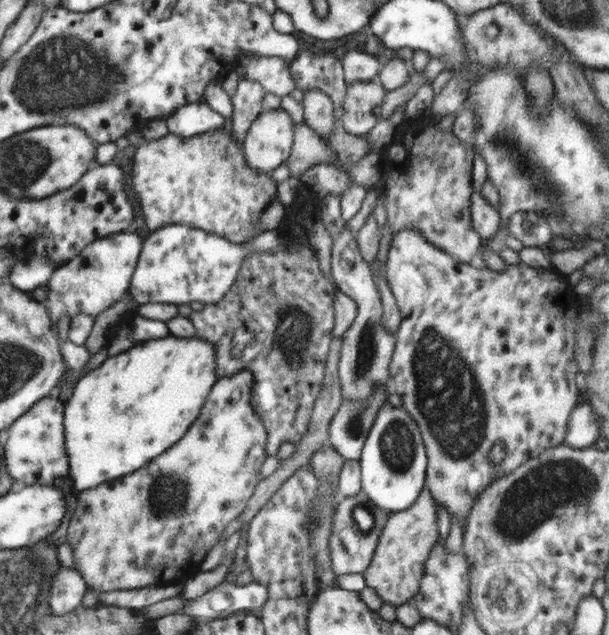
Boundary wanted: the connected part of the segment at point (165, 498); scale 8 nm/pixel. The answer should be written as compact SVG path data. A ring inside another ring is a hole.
M239 372L239 375L223 377L219 384L215 384L215 392L211 392L211 400L207 400L207 408L203 408L203 416L191 424L191 432L171 448L171 452L165 452L159 456L159 460L153 460L147 464L147 468L139 468L139 472L131 472L131 476L122 476L120 479L111 480L107 483L99 484L98 487L90 490L81 491L76 500L76 509L74 510L70 524L67 529L65 541L69 541L75 551L75 561L77 568L83 575L85 582L89 585L90 590L109 592L114 590L147 590L157 585L185 581L191 576L199 573L199 568L203 568L203 560L211 556L211 548L223 540L223 532L247 512L247 504L255 500L255 492L259 492L259 484L263 484L263 460L267 460L267 428L262 424L261 418L255 414L251 407L252 374L248 372Z

